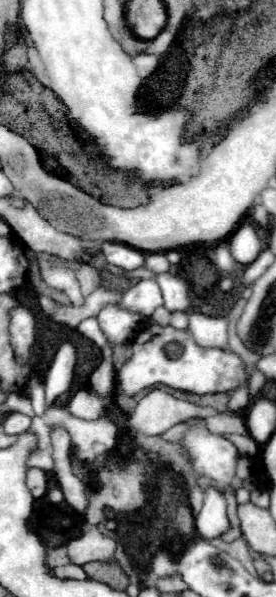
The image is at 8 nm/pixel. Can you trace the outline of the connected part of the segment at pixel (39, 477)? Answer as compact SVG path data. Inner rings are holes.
M29 468L27 470L27 486L33 494L33 498L41 498L47 492L47 478L45 472L39 468Z

